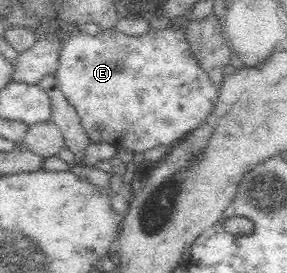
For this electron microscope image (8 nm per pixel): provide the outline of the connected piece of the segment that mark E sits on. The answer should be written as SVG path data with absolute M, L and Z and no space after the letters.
M182 26L152 27L146 34L133 37L122 34L116 28L103 29L97 35L82 30L66 32L55 75L64 96L77 110L90 143L106 142L113 147L132 150L140 157L145 150L157 146L171 147L208 118L218 102L219 90L190 55L183 31Z

